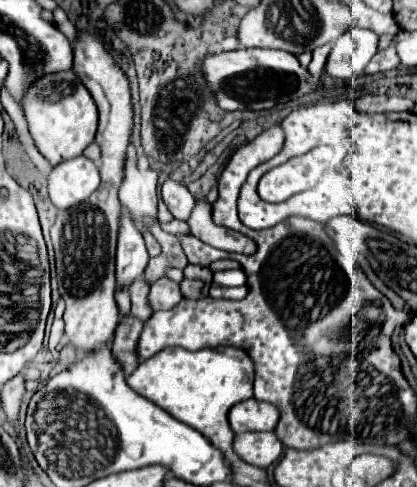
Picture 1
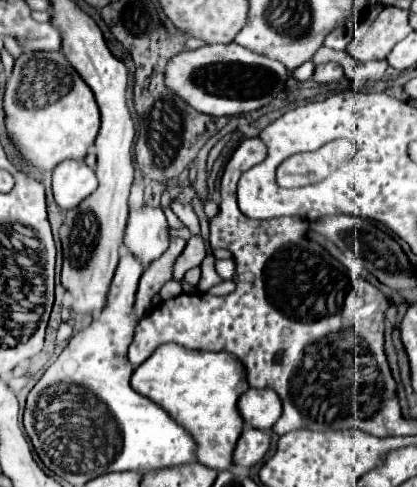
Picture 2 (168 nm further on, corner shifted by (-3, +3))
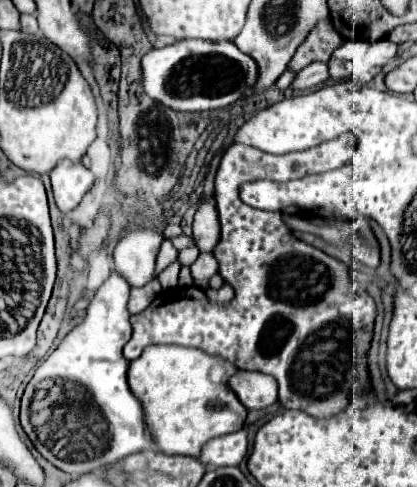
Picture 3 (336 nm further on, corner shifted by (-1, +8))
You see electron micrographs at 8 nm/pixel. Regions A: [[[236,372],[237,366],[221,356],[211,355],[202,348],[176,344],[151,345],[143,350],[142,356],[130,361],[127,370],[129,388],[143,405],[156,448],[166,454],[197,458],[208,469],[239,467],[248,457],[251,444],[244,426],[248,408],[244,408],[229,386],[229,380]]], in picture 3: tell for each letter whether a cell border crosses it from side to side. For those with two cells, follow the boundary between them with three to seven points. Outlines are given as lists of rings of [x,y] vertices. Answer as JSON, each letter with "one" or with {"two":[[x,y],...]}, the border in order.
{"A":{"two":[[244,428],[214,437],[202,448],[201,455],[197,458]]}}

